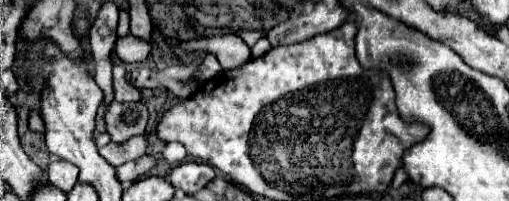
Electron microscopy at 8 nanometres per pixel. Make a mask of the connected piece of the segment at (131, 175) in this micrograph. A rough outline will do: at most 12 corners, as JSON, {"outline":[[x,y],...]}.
{"outline":[[144,154],[140,160],[116,168],[122,184],[138,180],[146,174],[156,158]]}

